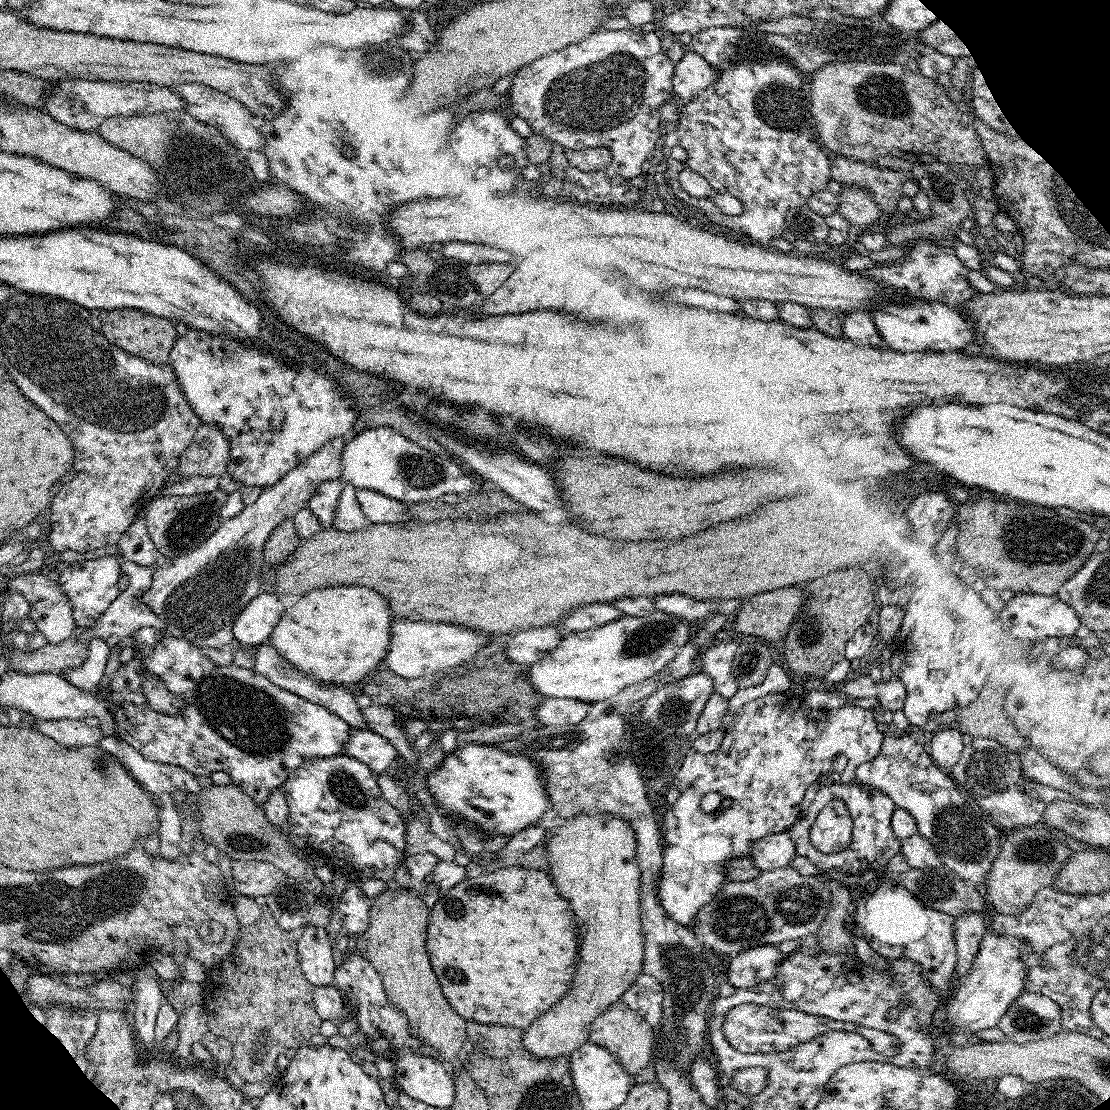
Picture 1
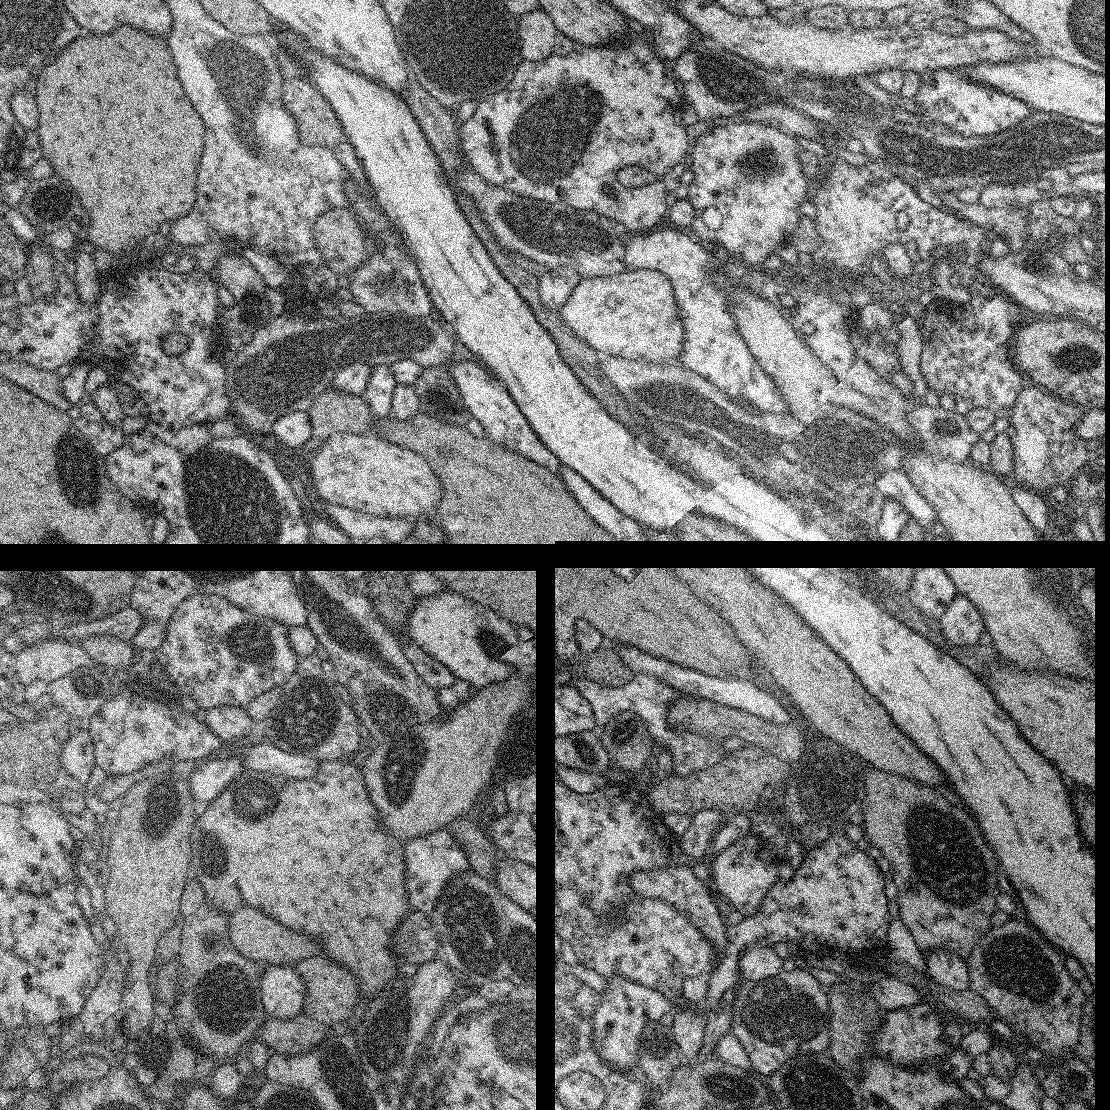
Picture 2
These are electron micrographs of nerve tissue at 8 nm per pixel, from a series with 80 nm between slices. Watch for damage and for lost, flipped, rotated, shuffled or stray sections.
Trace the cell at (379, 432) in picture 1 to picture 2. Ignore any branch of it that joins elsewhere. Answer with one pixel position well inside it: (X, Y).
(485, 399)

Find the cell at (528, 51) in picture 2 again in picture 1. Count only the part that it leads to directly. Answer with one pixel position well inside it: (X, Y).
(232, 120)

